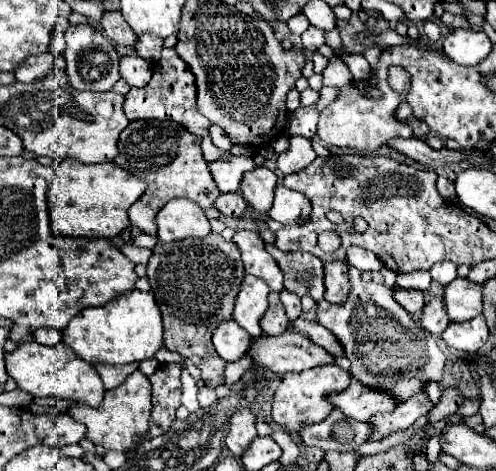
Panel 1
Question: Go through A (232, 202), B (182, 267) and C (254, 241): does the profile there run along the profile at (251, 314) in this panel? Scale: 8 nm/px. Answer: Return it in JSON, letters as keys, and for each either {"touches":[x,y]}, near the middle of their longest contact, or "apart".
{"A":"apart","B":{"touches":[236,296]},"C":{"touches":[260,279]}}

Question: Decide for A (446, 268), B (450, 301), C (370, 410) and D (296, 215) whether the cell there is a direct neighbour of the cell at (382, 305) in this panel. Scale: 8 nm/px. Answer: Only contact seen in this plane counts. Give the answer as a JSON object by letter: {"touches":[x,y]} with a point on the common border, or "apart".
{"A":"apart","B":"apart","C":{"touches":[377,388]},"D":"apart"}

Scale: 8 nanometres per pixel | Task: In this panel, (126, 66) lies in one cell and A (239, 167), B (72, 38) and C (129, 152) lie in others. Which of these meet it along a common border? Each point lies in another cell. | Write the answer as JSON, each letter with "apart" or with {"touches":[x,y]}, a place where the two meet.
{"A":"apart","B":{"touches":[118,67]},"C":"apart"}

